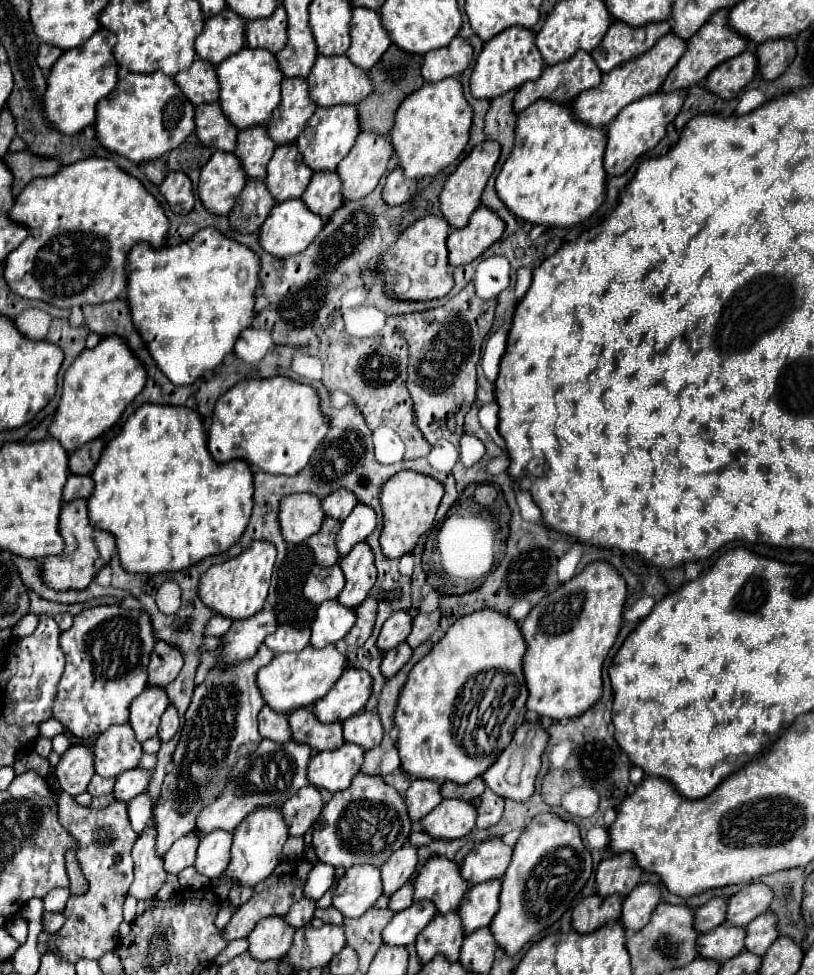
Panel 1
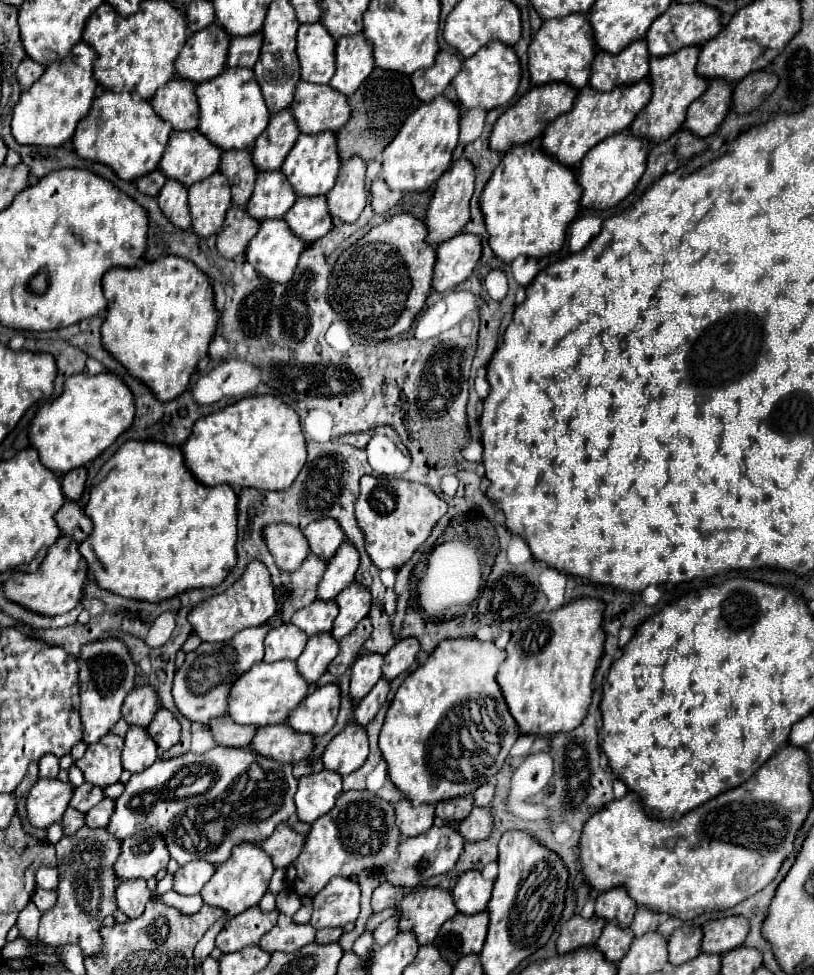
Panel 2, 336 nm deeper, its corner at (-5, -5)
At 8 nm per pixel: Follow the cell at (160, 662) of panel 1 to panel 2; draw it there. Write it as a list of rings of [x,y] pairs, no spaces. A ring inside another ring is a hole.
[[[139,686],[137,690],[131,690],[125,704],[123,704],[123,718],[127,724],[137,726],[149,726],[155,712],[159,710],[159,698],[153,686]]]

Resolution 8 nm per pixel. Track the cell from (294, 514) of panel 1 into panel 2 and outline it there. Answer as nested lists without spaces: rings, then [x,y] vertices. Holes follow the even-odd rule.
[[[271,524],[265,530],[265,542],[279,570],[285,572],[295,572],[309,554],[305,534],[293,524]]]

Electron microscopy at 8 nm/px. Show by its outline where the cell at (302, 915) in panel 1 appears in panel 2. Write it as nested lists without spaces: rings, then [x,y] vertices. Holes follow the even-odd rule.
[[[291,922],[289,926],[275,926],[269,930],[259,946],[267,952],[295,952],[303,948],[305,944],[311,944],[315,940],[315,928],[311,924],[295,924]]]

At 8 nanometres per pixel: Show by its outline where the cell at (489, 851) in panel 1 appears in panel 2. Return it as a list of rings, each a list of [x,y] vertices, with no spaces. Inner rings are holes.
[[[479,870],[461,874],[457,886],[451,890],[455,906],[463,914],[477,914],[487,908],[493,892],[493,880],[485,880]]]

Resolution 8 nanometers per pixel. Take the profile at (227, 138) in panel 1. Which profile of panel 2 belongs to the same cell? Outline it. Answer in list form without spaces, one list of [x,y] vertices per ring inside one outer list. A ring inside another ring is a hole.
[[[173,130],[161,172],[191,186],[219,170],[221,148],[215,148],[199,130]]]

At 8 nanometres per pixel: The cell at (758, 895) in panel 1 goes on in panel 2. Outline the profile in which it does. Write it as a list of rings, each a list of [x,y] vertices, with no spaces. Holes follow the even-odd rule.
[[[745,916],[717,918],[703,926],[701,950],[707,954],[725,954],[745,944],[749,932],[749,920]]]

